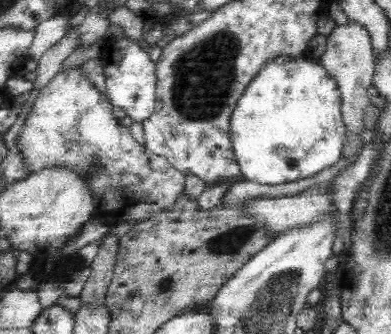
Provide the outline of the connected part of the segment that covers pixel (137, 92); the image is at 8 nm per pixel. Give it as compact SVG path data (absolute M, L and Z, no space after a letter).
M127 35L101 40L103 74L106 79L106 95L115 107L121 107L133 121L143 122L155 109L156 64L150 59L149 51L143 49Z

